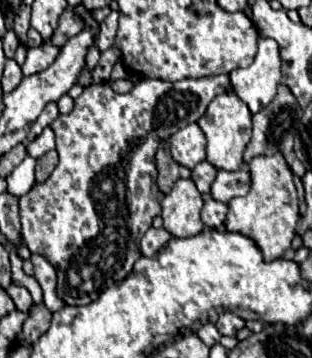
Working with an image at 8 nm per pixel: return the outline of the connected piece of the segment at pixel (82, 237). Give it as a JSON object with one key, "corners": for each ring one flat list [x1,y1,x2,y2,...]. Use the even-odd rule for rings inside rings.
{"corners":[[258,38,258,54,254,58,254,62,248,66,248,68,236,68,230,72,230,78,226,74,216,74,216,76,204,76,204,78,184,78,184,80,178,80,178,82,168,82,168,80,160,80,160,78,142,78,128,94,118,94,114,92,108,82,104,84,94,84,94,86,88,86,84,88,84,92,76,98,76,104,74,104,74,110,70,114,60,114,52,124,50,128,54,130,56,134,56,150,58,150,58,156,60,156,60,162,58,166,54,168,54,172,50,174,50,178,44,182,44,184,34,184,34,188,20,198,20,222,22,222,22,236,24,236,24,242,26,246,30,248,30,252,36,252,36,254,42,254,48,258,48,262,56,268,58,272,58,296,60,300,64,300,64,304,68,306,86,306,90,304,92,300,96,300,100,296,100,292,104,292,106,288,114,286,116,282,124,280,128,276,128,272,132,272,132,266,134,262,142,256,140,254,140,238,146,234,146,230,152,226,152,218,160,214,160,200,162,200,162,192,158,190,156,186,156,164,154,164,154,154,156,154,156,148,158,148,158,134,156,132,164,132,164,138,170,138,178,128,184,128,186,124,192,124,192,122,198,122,208,104,218,96,218,94,224,94,230,90,230,82,232,82,232,88,234,92,238,94,240,100,244,100,250,108,252,114,256,114,258,110,262,110,274,96,276,96,276,88,282,80,282,74,280,74,280,48,276,44,276,40,272,38]]}

